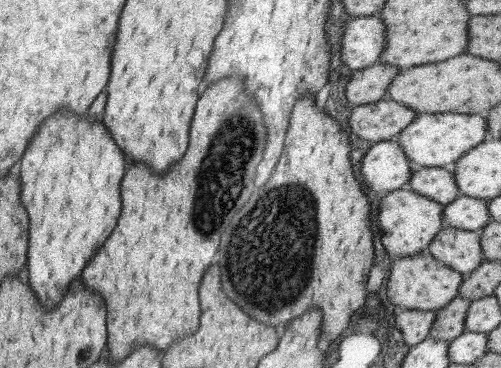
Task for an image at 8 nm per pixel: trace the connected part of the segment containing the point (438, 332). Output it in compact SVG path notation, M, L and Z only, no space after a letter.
M461 297L454 298L444 308L436 312L436 320L429 337L452 342L466 331L466 315L472 302Z

